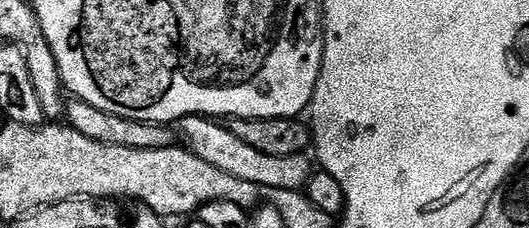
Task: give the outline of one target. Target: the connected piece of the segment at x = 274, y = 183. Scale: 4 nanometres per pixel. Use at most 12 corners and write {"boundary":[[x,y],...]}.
{"boundary":[[206,116],[181,121],[186,147],[262,188],[303,192],[306,155],[273,158]]}

